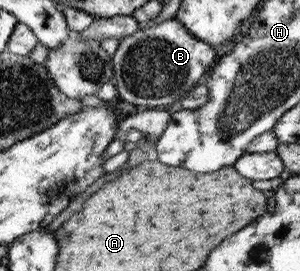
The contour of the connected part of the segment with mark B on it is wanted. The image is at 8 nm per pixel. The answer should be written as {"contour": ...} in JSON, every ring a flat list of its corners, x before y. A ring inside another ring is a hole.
{"contour":[[176,18,164,20,149,29,134,32,118,42,115,52,110,56,112,82,116,99,135,105,139,109,174,108,179,99,205,78,215,61,214,49,191,36]]}

